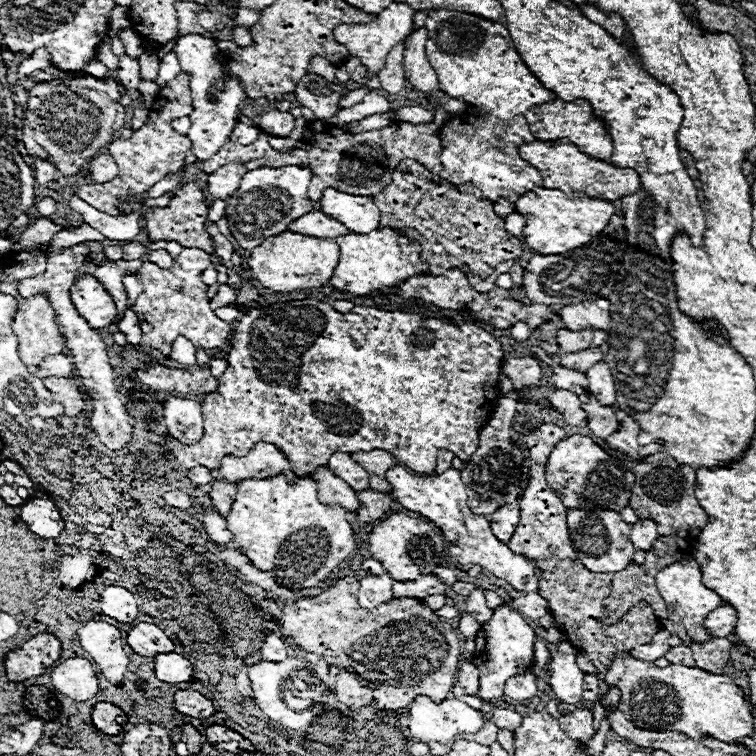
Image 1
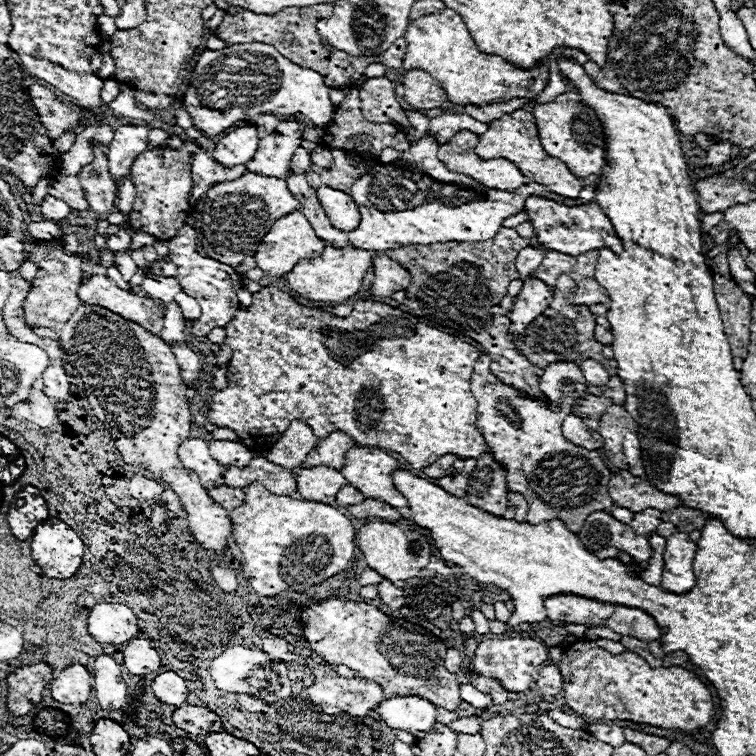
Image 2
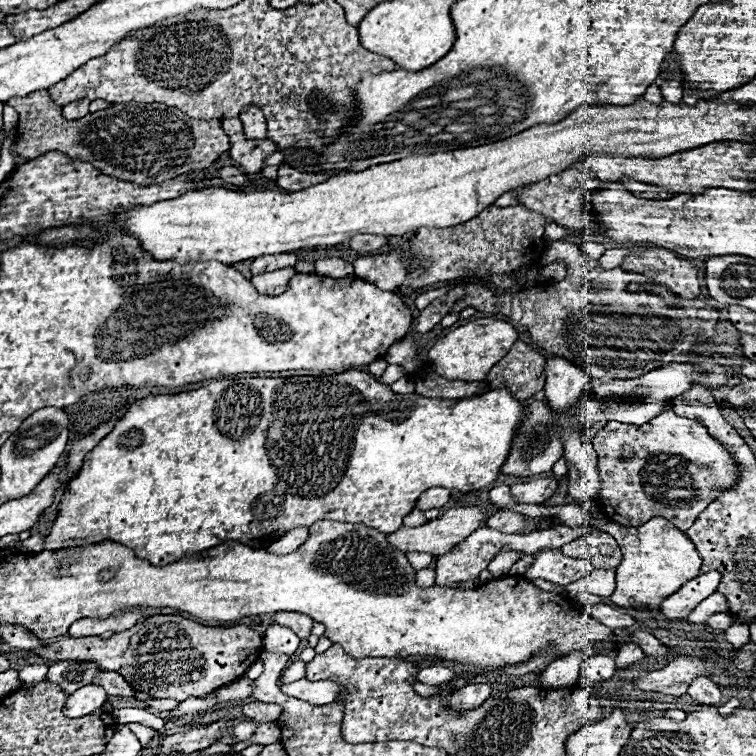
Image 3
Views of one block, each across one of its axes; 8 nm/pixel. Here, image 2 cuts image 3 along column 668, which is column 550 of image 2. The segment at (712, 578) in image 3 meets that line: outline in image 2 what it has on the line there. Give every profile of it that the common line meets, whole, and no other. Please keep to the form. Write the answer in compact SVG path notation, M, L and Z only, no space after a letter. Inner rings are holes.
M556 594L544 600L546 616L554 622L572 622L586 626L604 626L604 620L614 612L614 604L576 594Z

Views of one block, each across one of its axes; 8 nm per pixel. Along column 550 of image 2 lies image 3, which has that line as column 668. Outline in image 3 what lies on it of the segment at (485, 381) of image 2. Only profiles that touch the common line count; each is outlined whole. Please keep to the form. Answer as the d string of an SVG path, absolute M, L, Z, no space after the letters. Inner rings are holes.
M672 410L660 412L642 426L608 422L598 430L594 444L598 458L610 458L608 464L600 462L600 476L612 476L612 480L604 480L602 498L608 500L604 506L610 506L612 522L628 528L638 528L650 518L662 516L686 532L718 492L736 486L740 474L734 456L702 424L676 416ZM624 444L636 450L634 458L620 458ZM684 484L690 484L690 488L684 488Z

